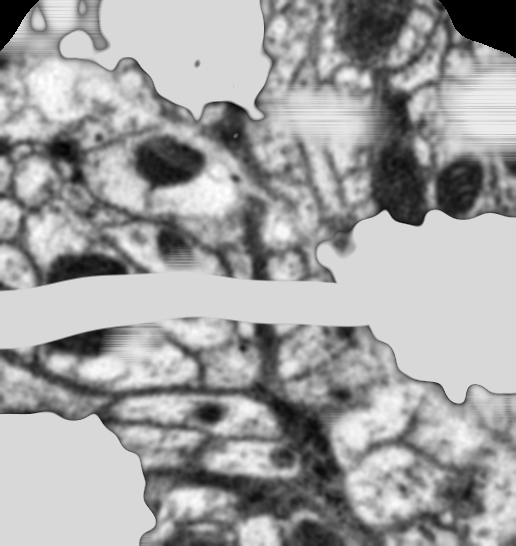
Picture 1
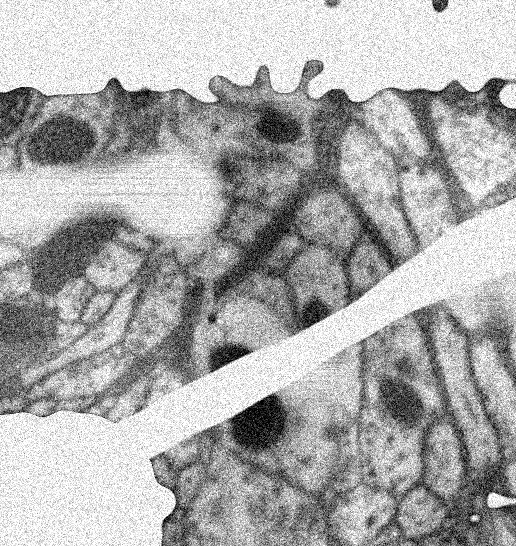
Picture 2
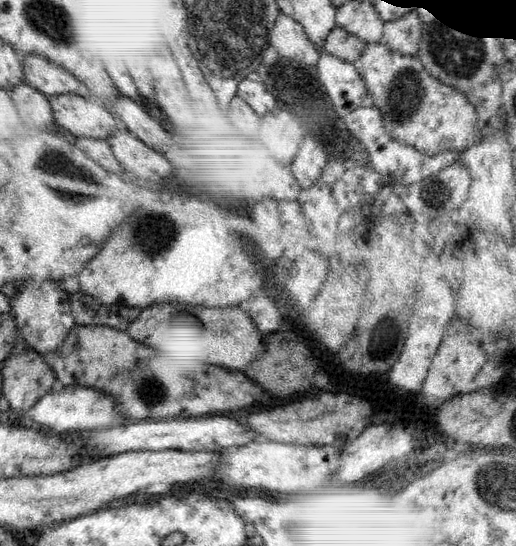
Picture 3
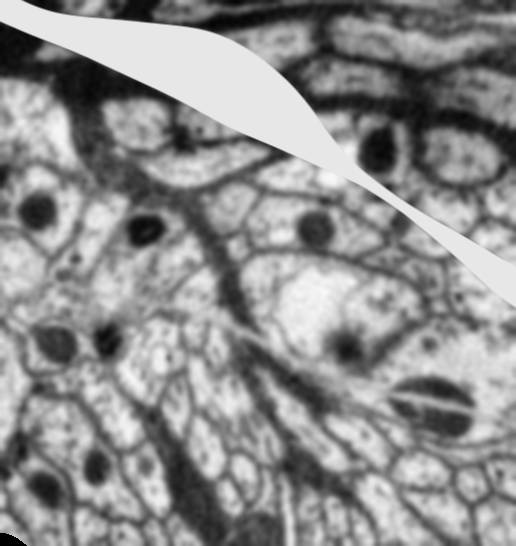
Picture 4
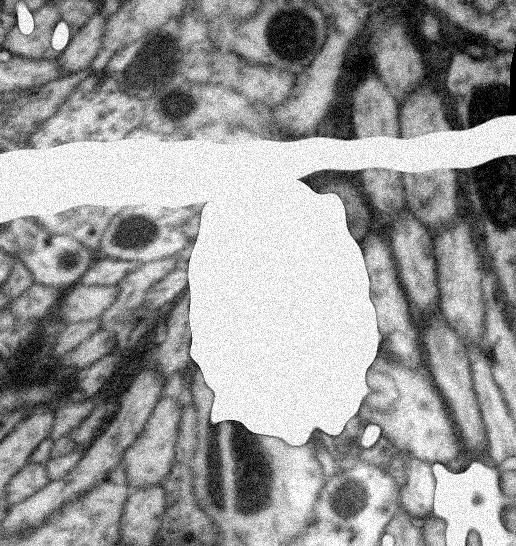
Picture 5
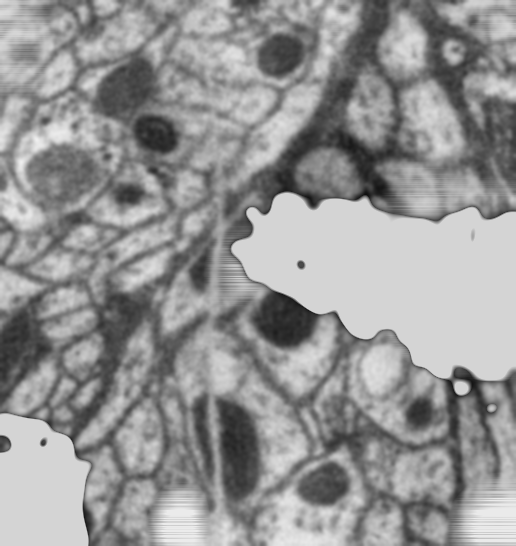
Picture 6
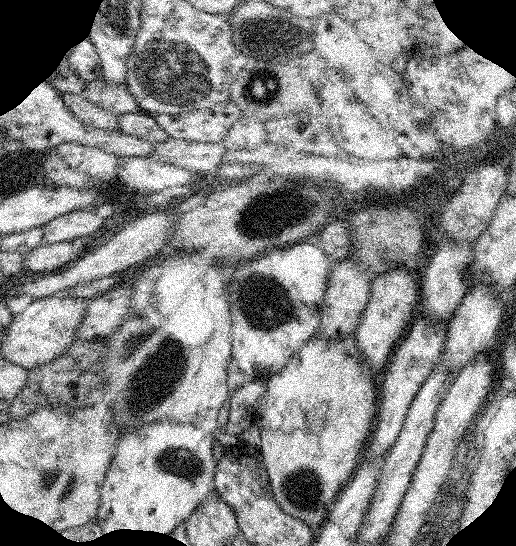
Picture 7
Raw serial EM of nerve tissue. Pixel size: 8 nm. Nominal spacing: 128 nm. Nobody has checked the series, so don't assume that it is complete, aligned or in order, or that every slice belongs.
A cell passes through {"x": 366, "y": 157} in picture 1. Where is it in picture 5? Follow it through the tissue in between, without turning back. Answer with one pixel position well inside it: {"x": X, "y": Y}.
{"x": 84, "y": 303}

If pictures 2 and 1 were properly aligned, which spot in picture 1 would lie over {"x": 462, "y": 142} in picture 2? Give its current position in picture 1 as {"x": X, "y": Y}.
{"x": 204, "y": 505}

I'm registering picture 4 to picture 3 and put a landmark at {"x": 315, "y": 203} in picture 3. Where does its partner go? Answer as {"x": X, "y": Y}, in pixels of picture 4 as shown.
{"x": 174, "y": 345}

